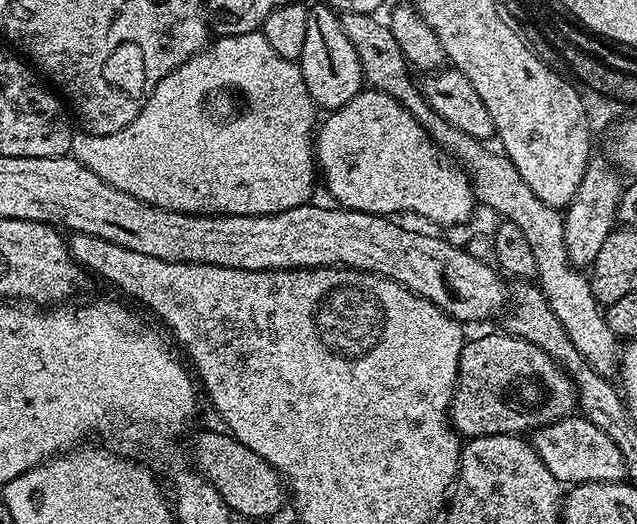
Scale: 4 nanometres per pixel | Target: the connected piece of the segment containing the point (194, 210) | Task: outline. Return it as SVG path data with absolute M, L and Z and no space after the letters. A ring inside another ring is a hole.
M261 31L243 35L223 35L215 38L213 43L203 47L201 51L197 51L188 61L184 61L176 69L172 69L172 73L168 73L168 77L161 79L156 85L156 89L152 89L144 109L140 109L140 113L136 113L136 117L132 121L128 121L128 125L124 125L124 129L107 135L75 134L72 148L73 158L79 159L88 169L92 169L92 173L96 173L96 177L100 177L108 185L129 195L135 194L136 191L140 201L163 207L169 211L187 211L189 215L271 215L272 213L284 213L284 209L296 209L300 205L310 203L314 195L314 179L316 183L316 156L314 153L316 108L308 93L308 85L304 85L301 66L295 60L280 57L280 53L276 53L276 49L272 49L272 45L268 45L268 37L264 37ZM225 87L231 87L232 90L242 94L242 99L246 102L246 111L240 112L235 119L230 119L227 123L217 123L216 120L210 119L209 113L206 112L206 98L213 91L222 91Z

